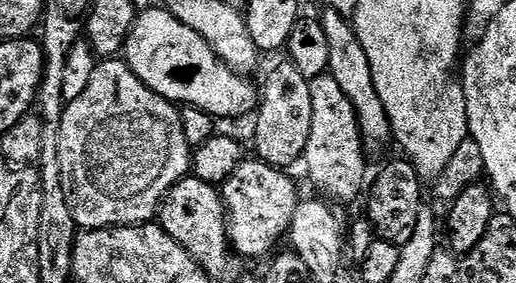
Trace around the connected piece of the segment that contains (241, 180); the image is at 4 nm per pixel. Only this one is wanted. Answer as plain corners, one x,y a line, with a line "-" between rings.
255,157
245,158
222,185
222,202
226,212
228,242
231,250
245,260
256,259
259,255
266,254
268,247
274,246
279,239
283,240
287,236
298,202
296,183
279,167
271,167
269,163
262,163

